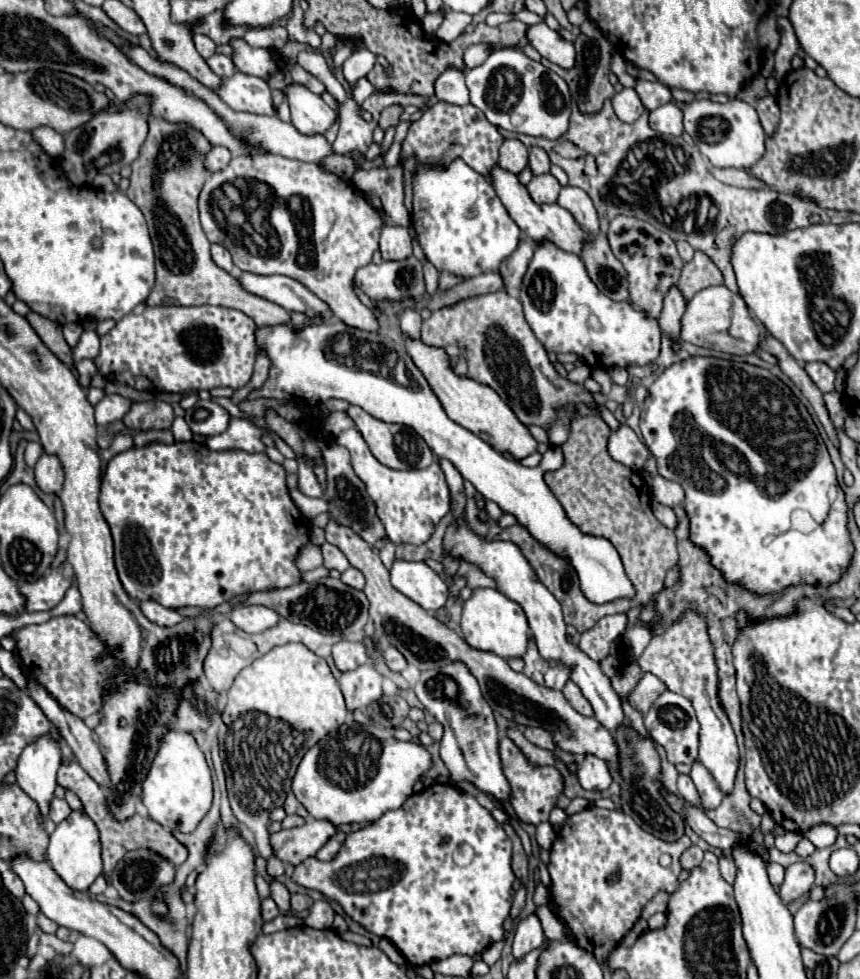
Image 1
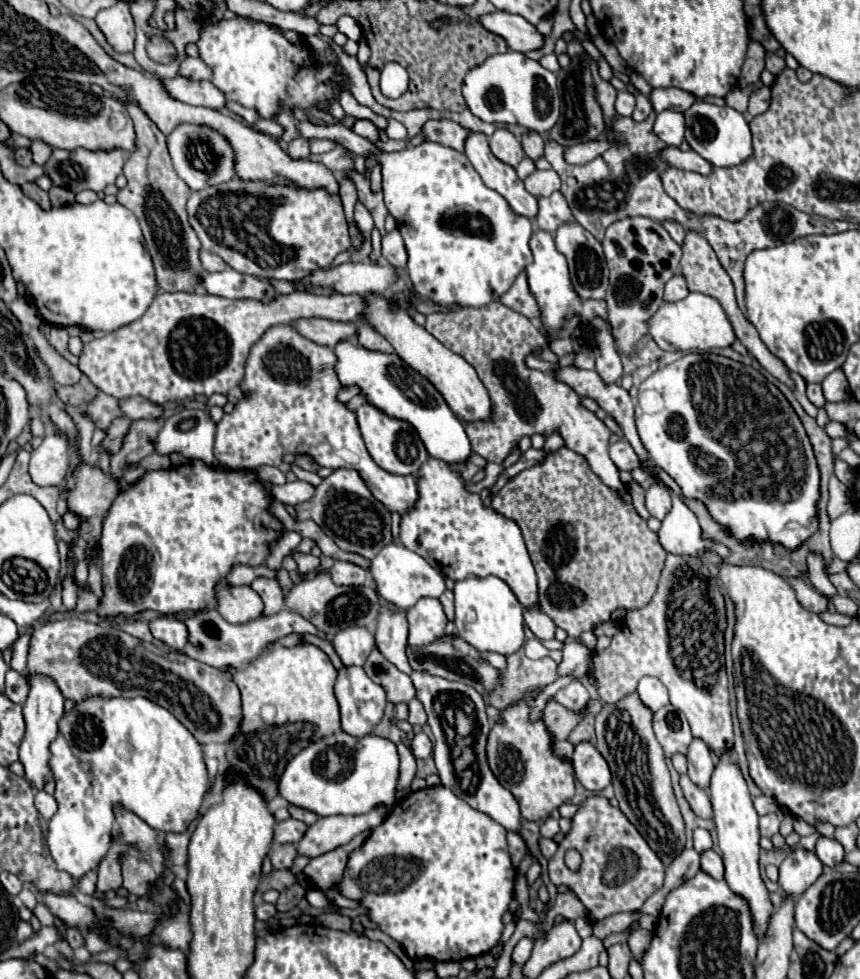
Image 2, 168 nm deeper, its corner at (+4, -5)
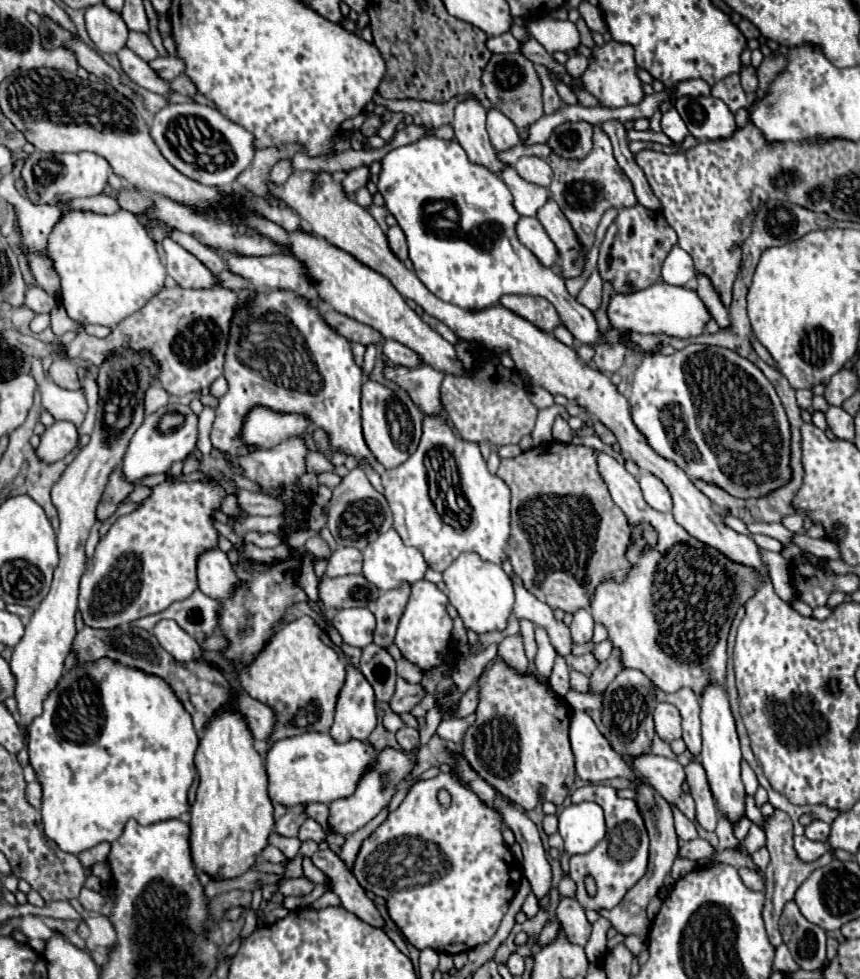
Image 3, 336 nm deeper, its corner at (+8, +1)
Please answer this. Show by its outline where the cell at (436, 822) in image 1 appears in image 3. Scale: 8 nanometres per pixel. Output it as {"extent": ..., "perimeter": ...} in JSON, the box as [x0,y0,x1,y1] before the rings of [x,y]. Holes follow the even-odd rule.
{"extent":[352,773,522,955],"perimeter":[[[438,773],[434,779],[418,781],[410,787],[410,793],[400,807],[392,811],[368,839],[364,839],[352,873],[360,887],[386,899],[390,919],[410,945],[416,949],[430,947],[438,953],[448,949],[450,955],[466,953],[492,939],[522,881],[520,865],[502,839],[502,817],[494,809],[482,805],[470,789],[448,773]],[[442,789],[450,793],[452,801],[448,807],[438,803],[438,793]]]}

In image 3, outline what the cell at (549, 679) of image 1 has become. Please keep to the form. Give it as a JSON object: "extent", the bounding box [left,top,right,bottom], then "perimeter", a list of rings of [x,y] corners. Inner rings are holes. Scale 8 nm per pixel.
{"extent":[570,609,594,645],"perimeter":[[[580,609],[574,613],[574,621],[570,625],[570,637],[574,645],[582,645],[588,643],[592,639],[592,629],[594,629],[594,621],[588,609]]]}

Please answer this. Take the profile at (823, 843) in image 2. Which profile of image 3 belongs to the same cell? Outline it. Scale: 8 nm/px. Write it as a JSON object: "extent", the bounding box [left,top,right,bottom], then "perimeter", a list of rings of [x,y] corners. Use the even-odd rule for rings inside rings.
{"extent":[806,819,830,843],"perimeter":[[[816,819],[806,827],[806,837],[812,839],[812,841],[822,841],[824,843],[824,839],[828,839],[828,831],[830,831],[830,825]]]}

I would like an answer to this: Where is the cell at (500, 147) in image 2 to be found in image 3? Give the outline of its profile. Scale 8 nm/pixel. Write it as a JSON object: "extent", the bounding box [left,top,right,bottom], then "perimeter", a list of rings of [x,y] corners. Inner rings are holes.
{"extent":[486,109,520,151],"perimeter":[[[496,109],[488,111],[488,125],[486,127],[488,127],[490,141],[496,151],[508,151],[520,143],[514,123]]]}

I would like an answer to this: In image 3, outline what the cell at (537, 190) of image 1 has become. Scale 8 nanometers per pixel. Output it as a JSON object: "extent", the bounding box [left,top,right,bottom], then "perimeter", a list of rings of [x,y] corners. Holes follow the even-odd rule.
{"extent":[514,157,552,187],"perimeter":[[[520,157],[514,165],[516,173],[528,181],[528,183],[534,183],[534,185],[542,185],[542,187],[548,187],[552,183],[552,169],[550,165],[540,159],[540,157]]]}

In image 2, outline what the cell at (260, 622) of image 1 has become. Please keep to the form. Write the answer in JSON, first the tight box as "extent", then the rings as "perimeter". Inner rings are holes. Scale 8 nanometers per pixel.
{"extent":[214,581,262,623],"perimeter":[[[218,581],[214,595],[218,613],[230,623],[248,623],[262,615],[262,599],[250,585],[232,587]]]}

